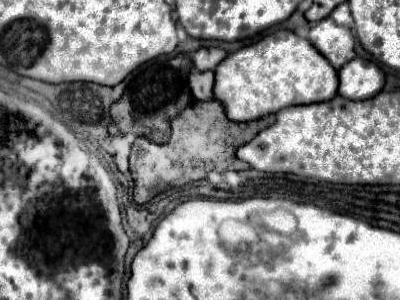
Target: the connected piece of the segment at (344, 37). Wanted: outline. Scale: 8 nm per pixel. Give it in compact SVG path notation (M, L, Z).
M325 18L313 24L309 32L309 42L339 70L345 62L355 58L355 40L349 28L337 26L333 18Z

